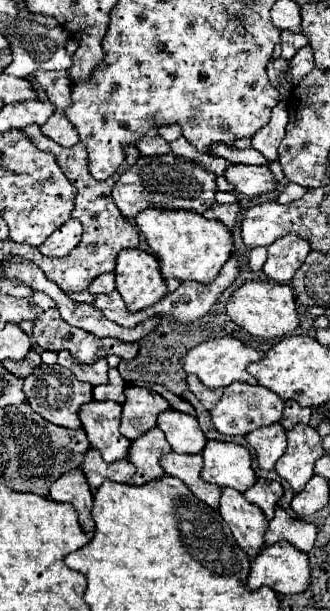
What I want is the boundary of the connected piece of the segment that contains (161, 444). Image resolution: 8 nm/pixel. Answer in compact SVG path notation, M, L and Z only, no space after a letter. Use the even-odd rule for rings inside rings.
M154 428L154 432L146 432L146 436L140 436L132 442L128 460L138 468L132 484L142 486L152 480L158 480L164 476L164 470L160 466L160 458L170 452L170 444L166 442L166 436Z

